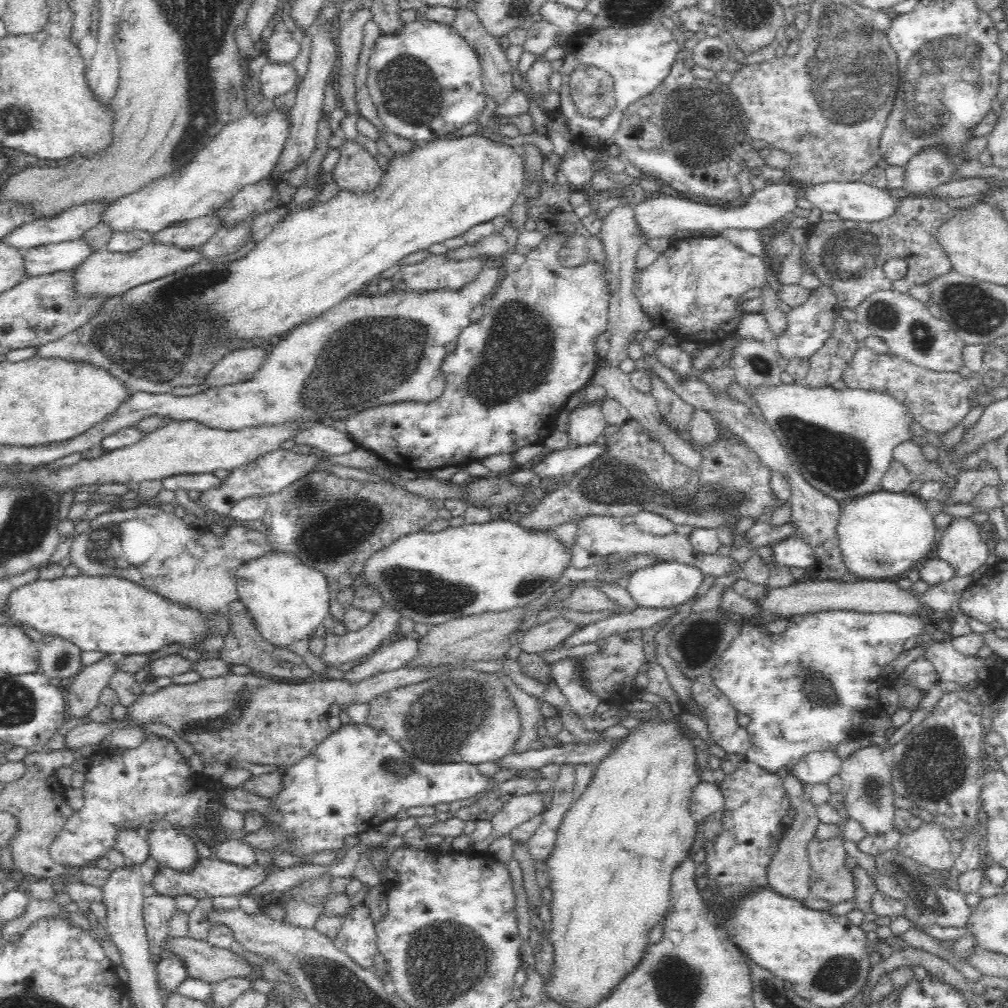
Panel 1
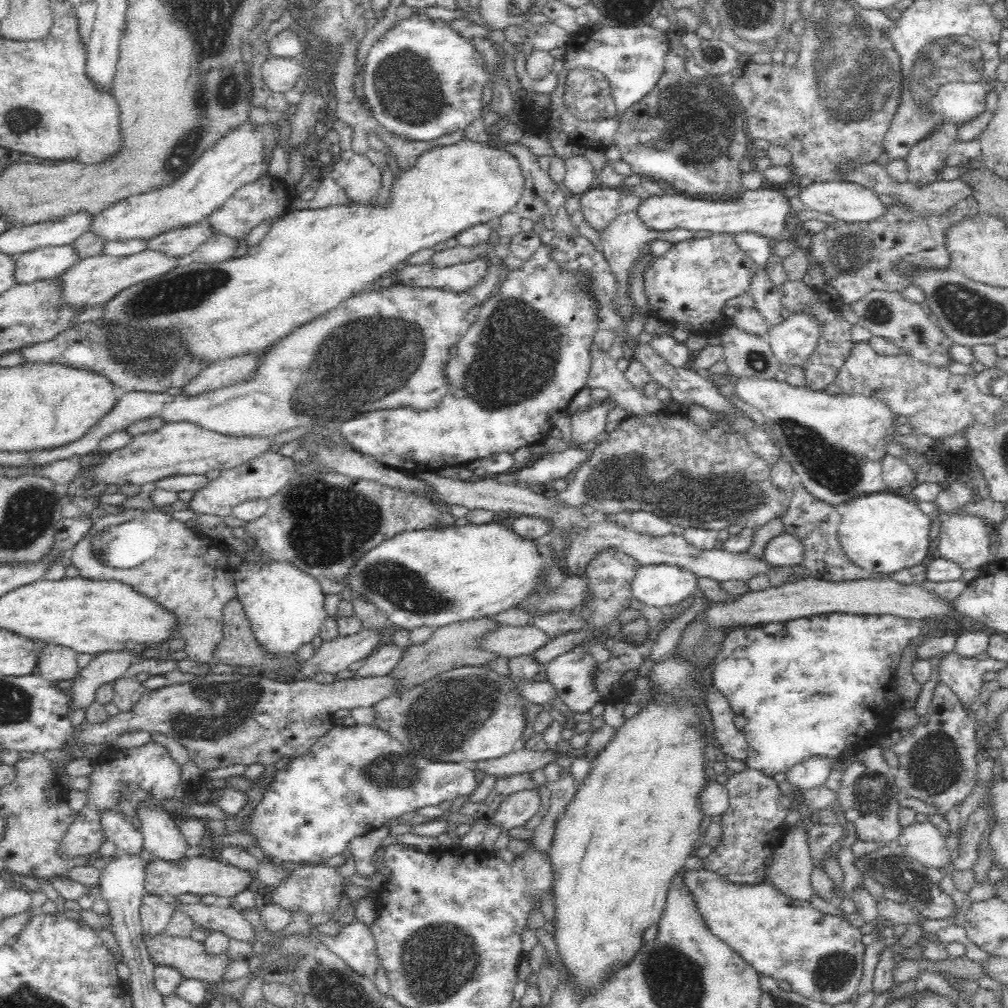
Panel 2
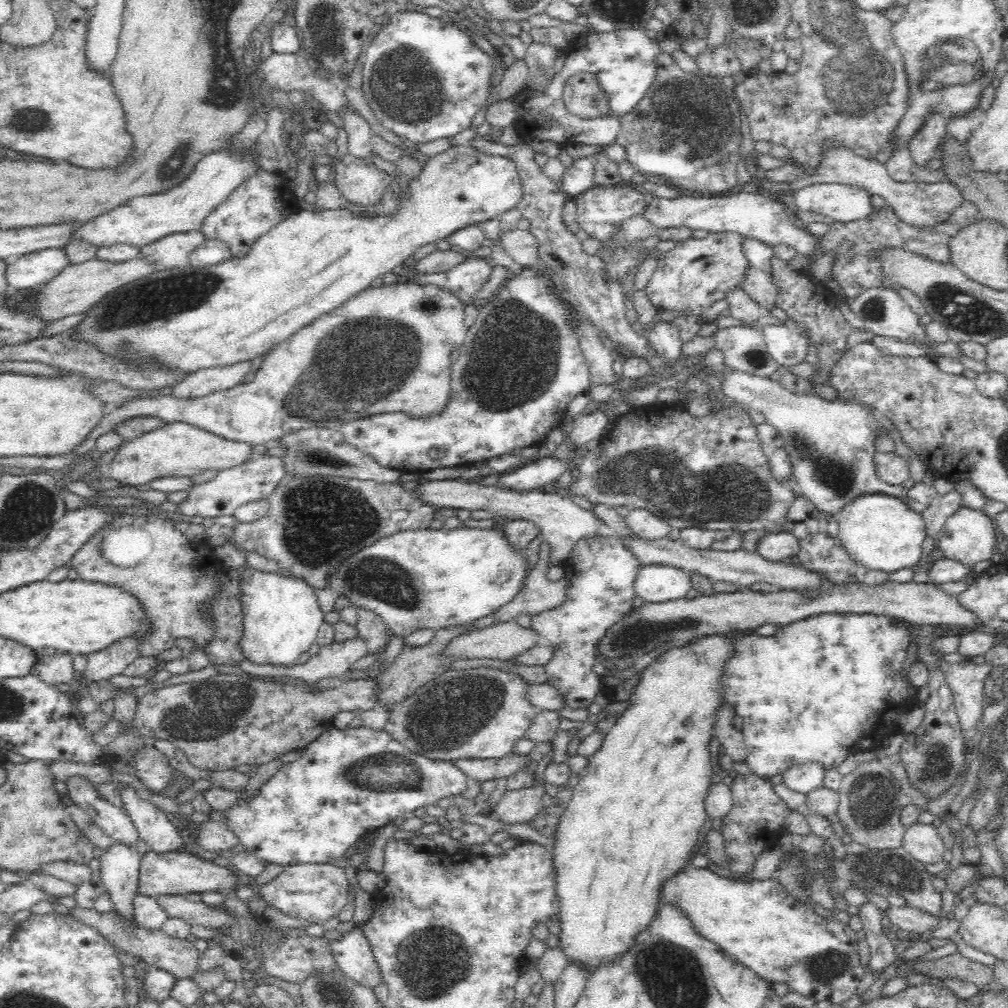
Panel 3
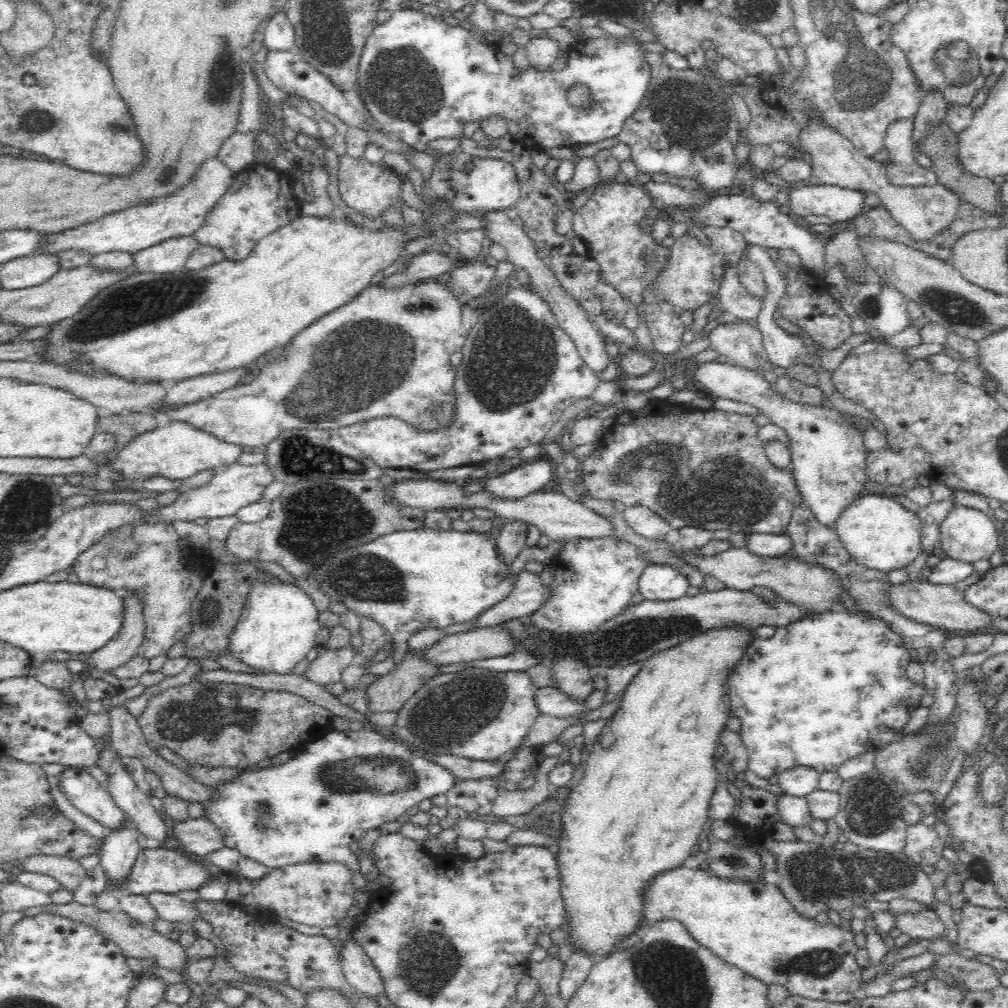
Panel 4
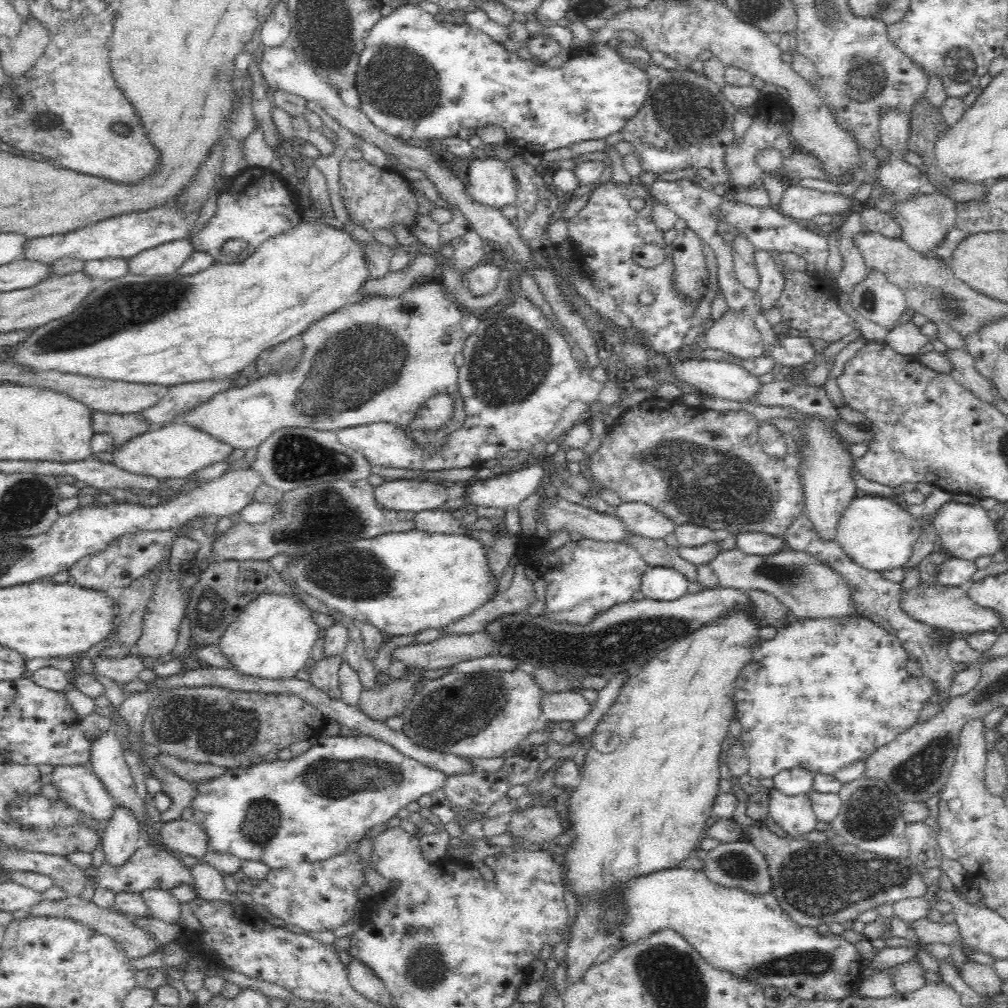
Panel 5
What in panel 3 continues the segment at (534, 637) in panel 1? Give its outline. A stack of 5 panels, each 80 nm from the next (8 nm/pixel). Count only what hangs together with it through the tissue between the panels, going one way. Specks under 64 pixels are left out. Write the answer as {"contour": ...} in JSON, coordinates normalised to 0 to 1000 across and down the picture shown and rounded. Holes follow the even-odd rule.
{"contour":[[[504,615],[450,633],[450,636],[444,639],[442,648],[450,650],[452,653],[483,653],[503,656],[537,638],[539,638],[539,634],[534,626],[528,622],[518,622],[511,615]]]}

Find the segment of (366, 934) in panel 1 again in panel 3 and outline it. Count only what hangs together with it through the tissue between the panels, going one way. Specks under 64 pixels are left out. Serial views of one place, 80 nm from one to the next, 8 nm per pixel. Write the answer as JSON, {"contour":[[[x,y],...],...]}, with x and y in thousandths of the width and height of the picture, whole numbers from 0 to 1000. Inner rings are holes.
{"contour":[[[351,918],[334,932],[324,932],[324,938],[332,954],[351,973],[369,980],[379,974],[367,932],[363,930],[359,918]]]}

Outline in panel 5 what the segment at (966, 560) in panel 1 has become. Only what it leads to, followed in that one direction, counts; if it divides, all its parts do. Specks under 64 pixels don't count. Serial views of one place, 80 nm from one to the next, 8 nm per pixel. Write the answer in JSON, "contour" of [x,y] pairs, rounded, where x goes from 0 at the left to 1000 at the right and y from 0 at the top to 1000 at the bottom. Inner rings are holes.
{"contour":[[[942,496],[931,505],[927,521],[937,546],[944,554],[966,558],[972,552],[984,552],[988,547],[994,546],[990,519],[986,519],[971,500],[955,500]]]}

